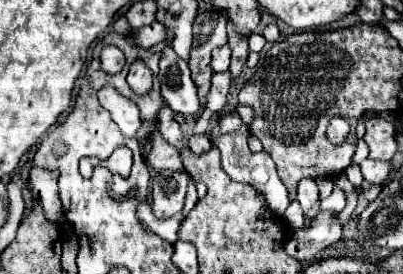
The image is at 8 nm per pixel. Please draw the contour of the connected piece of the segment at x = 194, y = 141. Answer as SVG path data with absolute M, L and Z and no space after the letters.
M200 134L200 136L190 136L188 146L190 146L190 150L194 154L204 154L204 152L208 152L212 148L212 142L210 142L210 138L206 134Z

